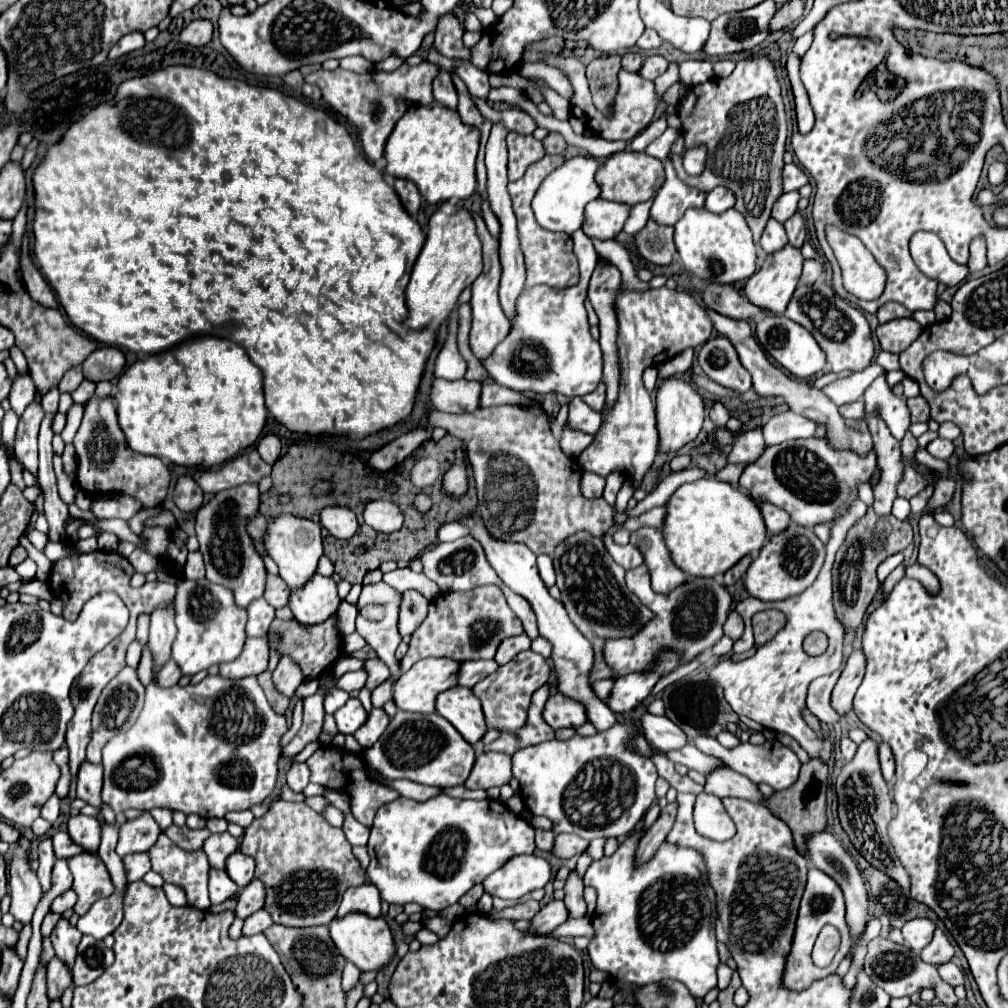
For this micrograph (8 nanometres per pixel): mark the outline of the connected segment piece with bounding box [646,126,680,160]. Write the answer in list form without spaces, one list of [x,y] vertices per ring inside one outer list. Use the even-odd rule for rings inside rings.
[[[668,126],[668,128],[664,130],[664,134],[658,136],[658,138],[646,148],[646,154],[648,154],[648,156],[654,156],[654,158],[658,158],[658,160],[666,160],[666,154],[670,152],[670,148],[672,148],[672,144],[676,142],[678,136],[680,136],[680,130]]]

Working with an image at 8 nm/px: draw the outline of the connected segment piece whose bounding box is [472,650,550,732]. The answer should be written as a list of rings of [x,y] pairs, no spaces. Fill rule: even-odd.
[[[524,650],[518,656],[514,656],[512,662],[500,666],[496,672],[492,672],[492,676],[486,676],[484,680],[480,680],[480,684],[476,684],[472,688],[472,692],[482,702],[486,726],[494,728],[498,732],[516,732],[516,730],[524,728],[526,712],[530,706],[530,696],[536,688],[540,688],[544,682],[548,682],[548,676],[550,676],[548,660],[532,650]]]

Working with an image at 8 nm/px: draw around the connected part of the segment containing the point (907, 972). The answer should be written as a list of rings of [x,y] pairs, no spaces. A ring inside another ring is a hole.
[[[878,936],[872,942],[868,942],[868,954],[866,954],[866,962],[864,962],[864,972],[874,980],[874,984],[884,988],[884,992],[888,992],[892,998],[912,996],[914,992],[930,986],[930,988],[936,990],[936,996],[940,998],[942,1004],[946,1004],[946,1006],[956,1006],[958,1004],[958,998],[956,998],[952,986],[946,984],[938,976],[936,966],[922,962],[908,946],[896,946],[888,938]]]

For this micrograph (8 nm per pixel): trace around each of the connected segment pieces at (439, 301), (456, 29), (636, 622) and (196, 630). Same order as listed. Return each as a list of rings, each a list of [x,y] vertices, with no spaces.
[[[444,202],[428,222],[426,242],[412,268],[410,284],[406,288],[408,316],[404,318],[404,326],[410,330],[424,330],[442,324],[456,306],[460,292],[470,286],[480,272],[482,250],[472,216],[464,208]]]
[[[454,12],[442,14],[436,22],[436,28],[434,28],[436,50],[448,58],[456,57],[469,60],[471,52],[469,48],[464,48],[462,34],[464,34],[464,26],[456,18],[456,14]]]
[[[576,532],[568,536],[568,540],[558,544],[552,560],[556,568],[556,586],[562,592],[562,604],[572,624],[580,630],[584,638],[590,640],[596,652],[596,664],[592,666],[590,680],[610,678],[612,672],[602,658],[604,640],[634,636],[652,618],[652,612],[646,606],[642,606],[632,592],[628,592],[624,582],[626,570],[612,560],[602,536],[598,538],[588,536],[588,532]]]
[[[180,580],[176,592],[176,638],[172,644],[172,660],[180,666],[182,676],[194,676],[212,664],[236,660],[246,642],[246,610],[234,604],[228,588],[204,580]]]

